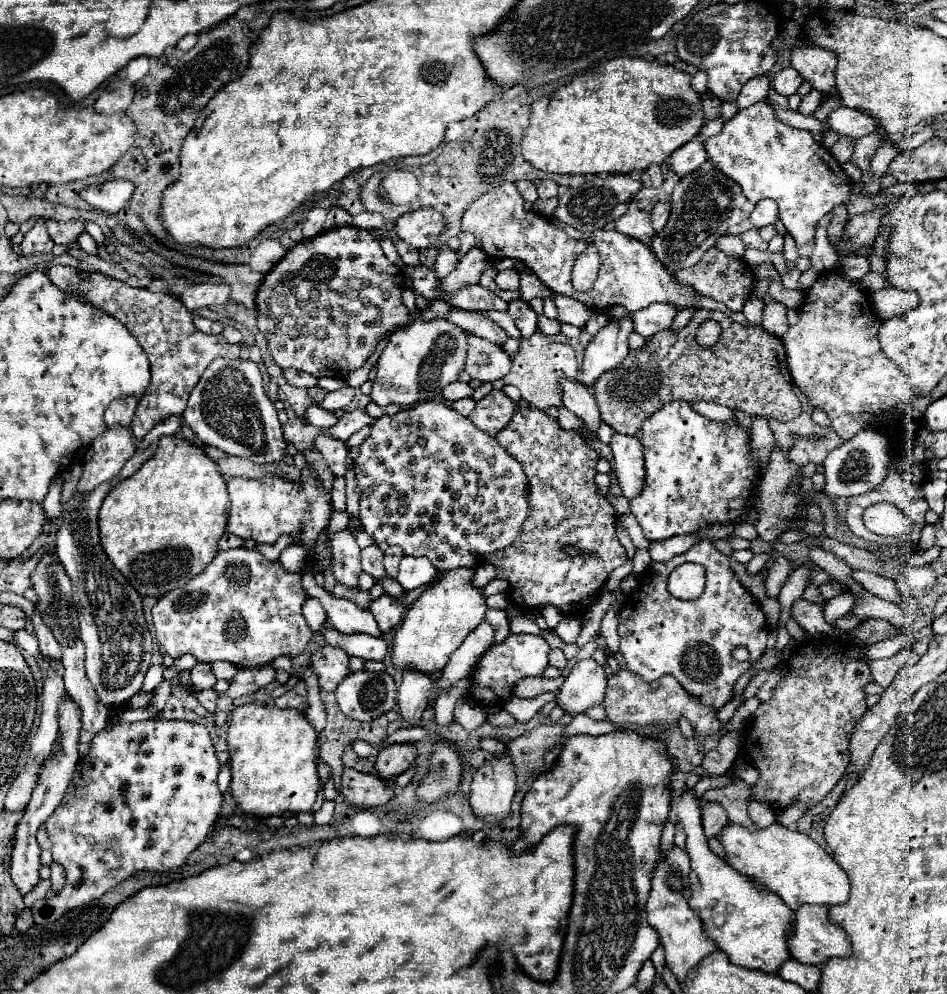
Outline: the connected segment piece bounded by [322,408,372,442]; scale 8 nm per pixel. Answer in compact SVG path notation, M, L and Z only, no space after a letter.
M358 408L358 410L352 410L352 412L346 412L344 416L338 418L338 422L330 428L322 428L324 434L330 434L332 438L336 440L342 440L346 442L354 432L358 432L362 426L370 424L372 418L364 412L364 408Z

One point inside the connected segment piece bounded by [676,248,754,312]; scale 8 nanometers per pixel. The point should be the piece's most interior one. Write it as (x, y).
(718, 276)

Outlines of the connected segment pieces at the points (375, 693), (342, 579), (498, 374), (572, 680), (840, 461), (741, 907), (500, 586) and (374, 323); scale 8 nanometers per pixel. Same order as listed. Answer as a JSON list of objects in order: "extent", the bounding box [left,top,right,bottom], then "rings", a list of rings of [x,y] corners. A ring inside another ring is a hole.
[{"extent":[338,672,396,720],"rings":[[[352,672],[338,688],[340,710],[354,720],[376,720],[396,708],[396,684],[388,672]]]},{"extent":[332,530,362,588],"rings":[[[348,530],[338,532],[332,538],[332,574],[336,582],[346,588],[358,588],[358,578],[362,574],[360,566],[360,548],[354,540],[354,534]]]},{"extent":[464,334,510,382],"rings":[[[468,334],[468,356],[464,370],[478,382],[494,382],[510,372],[510,356],[496,344]]]},{"extent":[556,658,606,716],"rings":[[[588,658],[574,664],[566,682],[556,692],[556,702],[566,714],[576,716],[584,714],[588,708],[600,706],[604,702],[604,690],[606,690],[604,666]]]},{"extent":[824,428,892,496],"rings":[[[864,428],[846,440],[842,446],[832,450],[824,460],[824,476],[826,476],[826,494],[832,496],[858,496],[874,490],[888,474],[892,464],[892,444],[888,436],[874,428]]]},{"extent":[666,770,792,974],"rings":[[[674,770],[666,784],[670,788],[672,806],[670,812],[678,818],[678,826],[686,832],[686,852],[690,856],[692,872],[690,872],[690,906],[700,916],[704,924],[704,932],[710,940],[716,942],[716,946],[728,954],[728,960],[742,968],[762,970],[768,974],[774,974],[784,960],[790,958],[790,952],[784,942],[784,932],[792,926],[792,912],[788,906],[776,896],[772,890],[760,886],[750,876],[740,874],[736,868],[726,864],[720,856],[716,856],[708,844],[706,836],[702,832],[702,820],[700,820],[700,802],[694,794],[694,788],[686,786],[686,772]],[[716,916],[724,916],[724,922],[718,926]]]},{"extent":[482,578,510,598],"rings":[[[496,578],[496,580],[492,580],[484,590],[482,590],[482,594],[488,598],[488,596],[494,596],[494,594],[508,594],[510,592],[510,584],[506,582],[506,580],[500,580],[500,578]]]},{"extent":[256,226,410,378],"rings":[[[356,226],[332,228],[290,248],[264,276],[256,294],[258,330],[266,336],[268,352],[280,368],[304,370],[316,378],[346,378],[366,364],[378,340],[382,340],[392,326],[410,322],[410,314],[400,298],[404,290],[402,282],[402,270],[386,260],[372,232]]]}]

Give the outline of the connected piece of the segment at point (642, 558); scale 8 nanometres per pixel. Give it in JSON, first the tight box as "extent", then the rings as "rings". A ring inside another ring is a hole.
{"extent":[632,550,652,574],"rings":[[[636,550],[636,554],[634,554],[632,574],[640,574],[640,572],[644,572],[644,570],[648,568],[650,562],[652,562],[652,560],[650,560],[650,554],[648,554],[646,550]]]}

